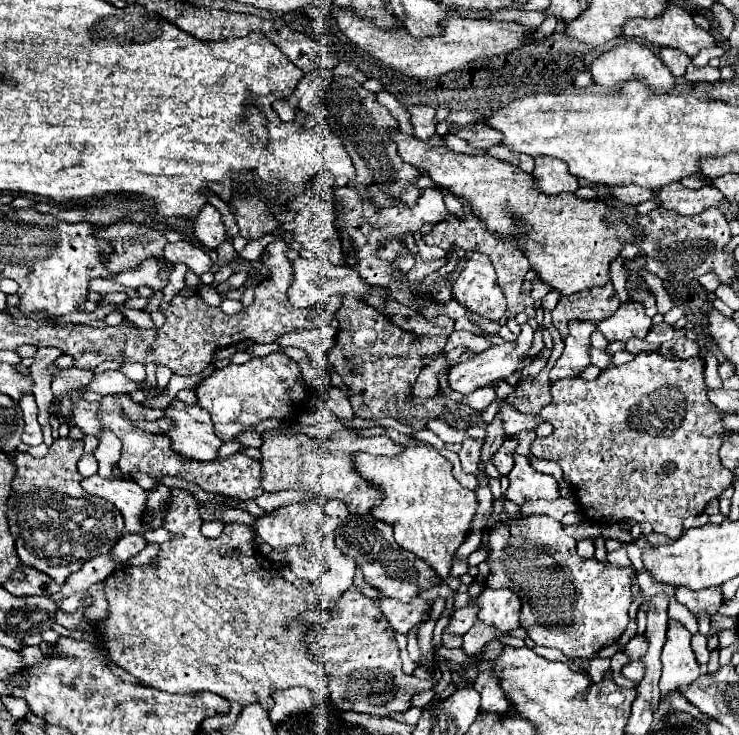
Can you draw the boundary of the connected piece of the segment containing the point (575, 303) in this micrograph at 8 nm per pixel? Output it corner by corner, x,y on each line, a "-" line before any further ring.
613,284
583,290
573,296
565,296
559,300
555,310
551,312
553,326
561,332
561,336
565,336
569,320
587,320
597,326
597,324
601,324
601,320
613,316
613,312
617,312
619,304
621,304
621,300
619,300

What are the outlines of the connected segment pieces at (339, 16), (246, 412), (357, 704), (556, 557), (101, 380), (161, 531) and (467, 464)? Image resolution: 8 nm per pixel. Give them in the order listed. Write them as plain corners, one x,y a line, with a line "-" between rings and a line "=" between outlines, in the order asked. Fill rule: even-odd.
331,4
331,18
339,26
339,30
359,48
363,48
369,56
379,60
381,64
393,68
395,72
407,78
435,78
443,76
451,70
461,68
463,64
477,60
477,58
491,58
513,52
515,48
523,46
527,40
525,28
515,22
495,22
495,20
471,20
471,18
457,18
451,16
441,24
441,32
437,36
423,36
417,40
409,36
405,24
397,28
379,28
371,18
361,18
353,8
341,8
=
275,352
265,358
253,358
245,364
231,364
227,368
217,368
211,376
207,376
197,388
197,404
213,416
213,426
217,436
227,442
233,440
237,434
251,430
259,420
265,418
281,418
291,420
297,416
297,400
299,400
299,412
313,412
319,406
319,396
309,396
307,390
303,390
297,384
297,378
301,376
299,366
293,358
=
355,586
345,590
331,614
329,622
311,628
307,644
315,656
325,656
331,698
341,710
389,716
391,712
407,710
415,692
431,688
429,680
403,674
393,628
381,616
375,602
363,596
=
519,516
515,520
505,520
501,524
501,528
491,528
489,534
485,536
487,540
487,548
489,548
489,556
487,556
487,566
489,566
489,576
485,580
485,586
507,586
507,588
513,588
513,592
517,592
519,600
521,600
521,626
527,630
529,638
537,644
537,646
545,646
545,648
559,648
565,656
569,658
591,658
597,650
601,650
603,646
609,646
613,644
627,628
627,622
629,622
629,616
627,616
627,610
629,610
629,604
631,604
631,576
635,574
635,570
629,566
629,568
619,568
619,566
603,566
601,562
597,560
585,560
581,556
577,556
577,550
575,550
575,540
571,536
567,536
563,532
563,526
561,522
549,518
549,516
=
107,370
107,372
103,372
103,374
95,374
93,376
93,380
85,386
87,390
93,390
93,392
97,392
97,394
101,394
101,396
105,396
105,394
109,394
109,392
135,392
137,390
137,382
131,382
129,378
125,378
121,372
111,372
111,370
=
163,527
146,530
144,533
144,538
147,540
147,543
162,544
167,540
171,540
173,537
174,534
166,531
=
467,438
459,450
459,460
465,472
475,474
477,466
479,466
479,454
481,454
481,446
483,440
475,440
475,438

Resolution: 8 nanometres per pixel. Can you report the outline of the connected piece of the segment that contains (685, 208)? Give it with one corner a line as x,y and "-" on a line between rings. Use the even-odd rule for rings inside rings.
673,182
667,184
665,188
657,188
653,198
659,200
661,208
689,216
689,214
699,214
709,206
719,206
723,202
723,192
713,186
689,190
681,182

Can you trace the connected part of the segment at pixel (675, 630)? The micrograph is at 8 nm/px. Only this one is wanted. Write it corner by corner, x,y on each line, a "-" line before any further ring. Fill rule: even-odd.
669,620
667,642
661,652
661,662
661,696
677,690
679,686
691,684
699,676
699,664
691,650
691,632
677,620

